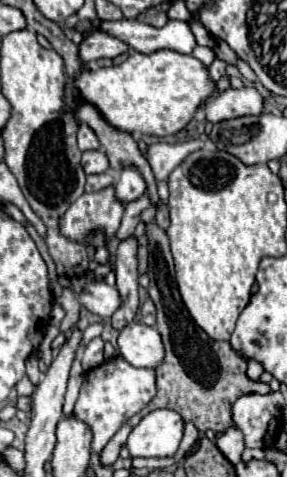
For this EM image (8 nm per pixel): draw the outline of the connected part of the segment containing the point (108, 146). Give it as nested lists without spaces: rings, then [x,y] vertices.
[[[79,104],[77,110],[75,110],[75,118],[77,118],[77,122],[85,122],[97,134],[97,138],[101,142],[101,148],[107,154],[113,170],[119,172],[127,166],[135,166],[143,174],[143,178],[147,182],[147,196],[151,198],[151,204],[155,206],[157,200],[159,200],[157,186],[155,186],[155,176],[151,174],[151,166],[143,158],[143,154],[141,154],[137,142],[133,140],[133,136],[127,134],[127,132],[119,132],[113,126],[109,126],[91,104]]]

